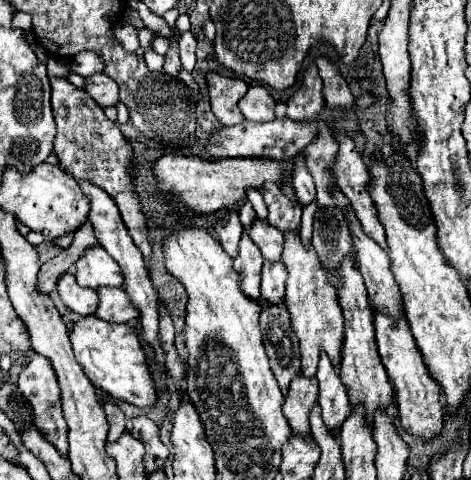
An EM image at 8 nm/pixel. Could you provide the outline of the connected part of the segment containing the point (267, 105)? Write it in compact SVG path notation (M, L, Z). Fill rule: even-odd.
M250 86L246 96L240 100L238 108L246 120L252 122L270 122L274 120L274 106L276 100L268 94L264 86Z

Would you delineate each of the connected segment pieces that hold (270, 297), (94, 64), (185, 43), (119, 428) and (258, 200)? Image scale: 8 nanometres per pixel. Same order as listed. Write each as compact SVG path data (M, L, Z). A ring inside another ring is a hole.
M264 262L262 268L262 286L260 300L270 306L278 306L284 300L284 282L286 282L286 266L282 262Z
M88 50L88 52L80 52L80 54L76 54L76 58L72 58L72 70L80 76L90 76L90 74L102 72L104 62L102 62L100 54Z
M182 32L178 36L178 54L180 54L182 66L188 72L192 72L196 64L196 38L192 36L192 32Z
M104 402L104 410L106 410L106 416L108 416L108 424L110 424L108 440L116 442L120 438L120 434L126 432L126 418L124 418L122 410L112 402Z
M248 190L248 200L252 202L252 206L254 206L254 210L256 210L256 216L258 216L258 218L266 218L266 216L268 216L266 202L264 202L264 198L262 198L262 194L260 194L260 192L256 192L256 190Z

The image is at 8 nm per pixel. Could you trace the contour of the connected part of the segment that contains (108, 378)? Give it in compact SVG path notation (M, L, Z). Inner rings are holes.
M86 316L72 326L70 342L78 364L82 366L88 380L104 390L114 400L130 402L138 408L150 408L156 404L158 394L148 370L146 352L138 340L138 334L128 324L108 324L98 316Z

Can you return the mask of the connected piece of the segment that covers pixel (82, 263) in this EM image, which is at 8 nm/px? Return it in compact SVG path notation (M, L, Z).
M88 248L86 254L76 262L76 280L80 286L100 288L100 286L116 286L120 288L124 276L114 258L102 248Z

